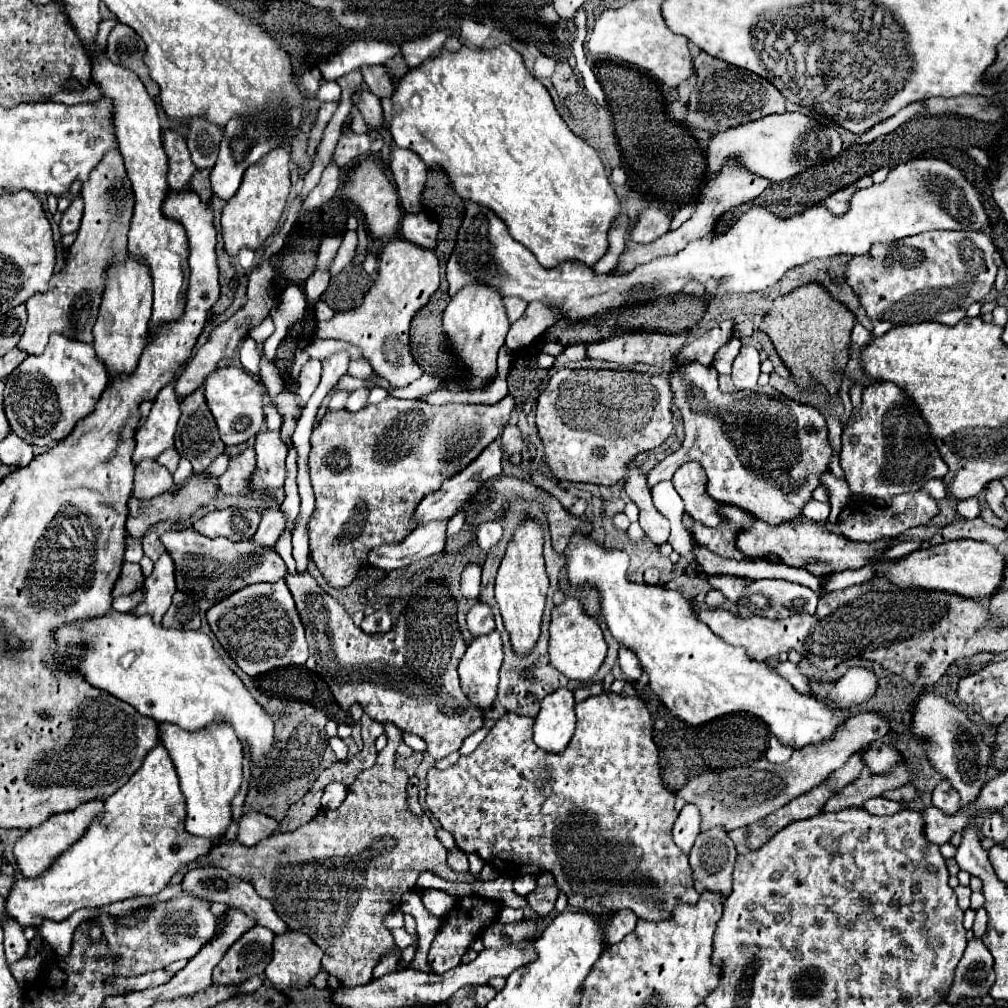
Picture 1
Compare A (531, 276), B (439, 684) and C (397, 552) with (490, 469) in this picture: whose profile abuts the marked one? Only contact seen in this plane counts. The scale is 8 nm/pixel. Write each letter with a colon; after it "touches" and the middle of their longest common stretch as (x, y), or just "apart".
A: apart
B: apart
C: touches (429, 521)

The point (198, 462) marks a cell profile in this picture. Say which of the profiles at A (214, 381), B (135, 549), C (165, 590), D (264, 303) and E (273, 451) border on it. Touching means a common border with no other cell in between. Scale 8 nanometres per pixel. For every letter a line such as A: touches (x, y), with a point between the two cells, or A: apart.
A: touches (213, 416)
B: apart
C: apart
D: touches (191, 392)
E: apart

